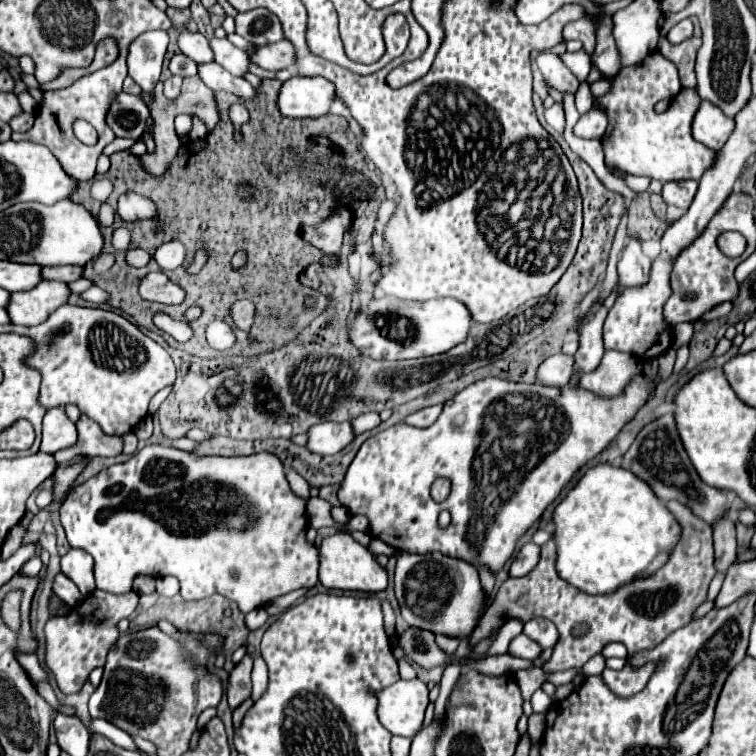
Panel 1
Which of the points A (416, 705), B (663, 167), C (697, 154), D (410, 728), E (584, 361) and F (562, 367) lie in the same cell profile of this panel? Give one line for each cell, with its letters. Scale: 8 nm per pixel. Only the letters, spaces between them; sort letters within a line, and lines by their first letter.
A D
B C
E
F

